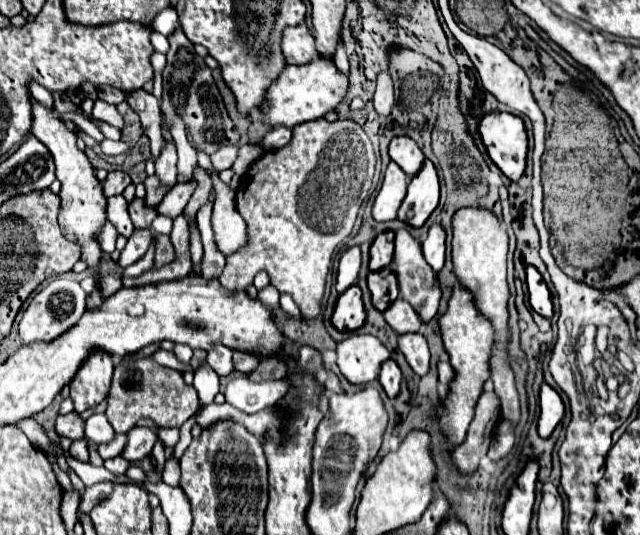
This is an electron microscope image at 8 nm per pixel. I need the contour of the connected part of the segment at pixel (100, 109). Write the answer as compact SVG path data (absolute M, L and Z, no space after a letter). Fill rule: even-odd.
M97 99L94 102L92 115L95 118L107 122L120 130L122 130L125 126L125 120L119 114L116 106L108 104L101 99Z

